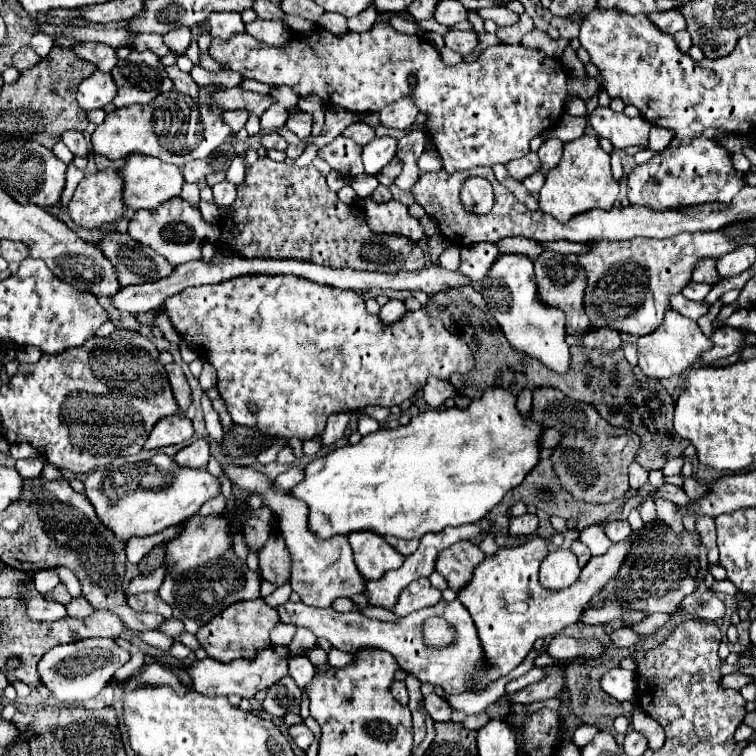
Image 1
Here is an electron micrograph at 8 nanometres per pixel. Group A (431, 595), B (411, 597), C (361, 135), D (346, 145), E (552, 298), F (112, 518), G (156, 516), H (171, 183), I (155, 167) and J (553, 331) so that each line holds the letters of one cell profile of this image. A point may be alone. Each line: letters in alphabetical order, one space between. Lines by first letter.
A B
C
D
E
F G
H I
J

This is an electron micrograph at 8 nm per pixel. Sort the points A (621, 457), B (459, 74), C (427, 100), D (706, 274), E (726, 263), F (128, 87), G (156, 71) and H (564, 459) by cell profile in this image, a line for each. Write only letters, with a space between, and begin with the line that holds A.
A H
B C
D
E
F G

